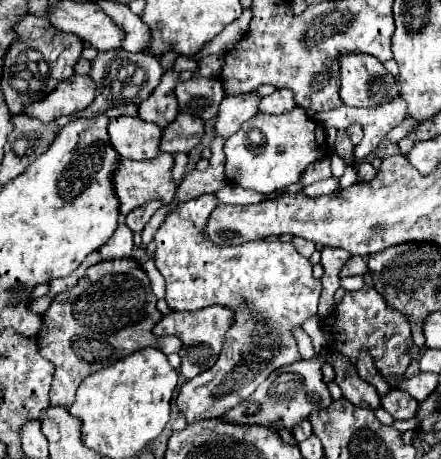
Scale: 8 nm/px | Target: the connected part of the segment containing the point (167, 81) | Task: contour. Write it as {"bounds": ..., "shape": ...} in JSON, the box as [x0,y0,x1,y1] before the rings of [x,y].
{"bounds":[138,71,180,129],"shape":[[[168,71],[162,75],[160,85],[150,93],[148,99],[138,105],[140,119],[156,123],[160,129],[174,121],[174,117],[178,115],[178,99],[174,95],[174,85],[180,81],[178,77],[180,75],[176,71]]]}

